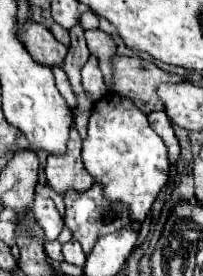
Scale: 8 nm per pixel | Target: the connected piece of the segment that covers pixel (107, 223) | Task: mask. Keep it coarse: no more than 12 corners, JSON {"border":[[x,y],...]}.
{"border":[[93,184],[65,194],[65,226],[85,254],[133,226],[129,206]]}

